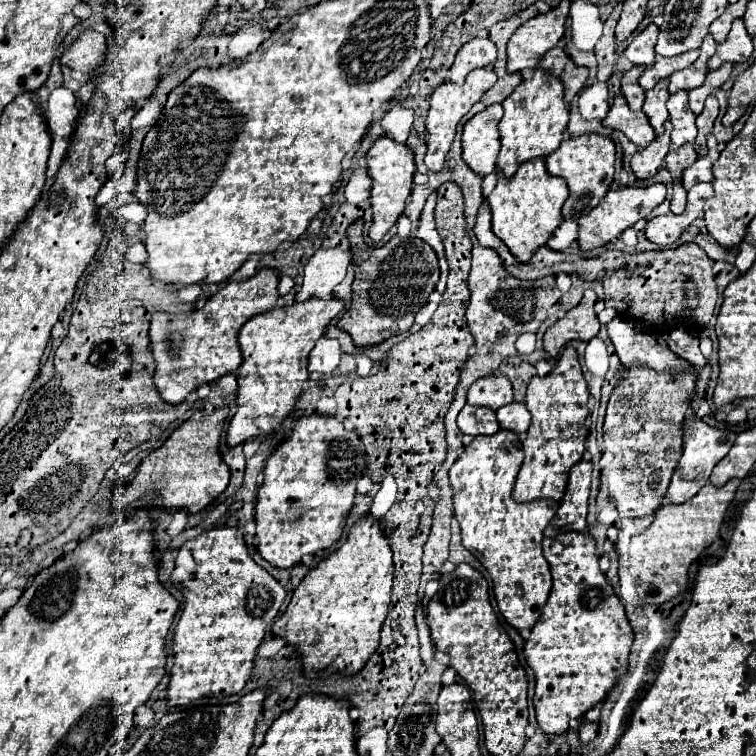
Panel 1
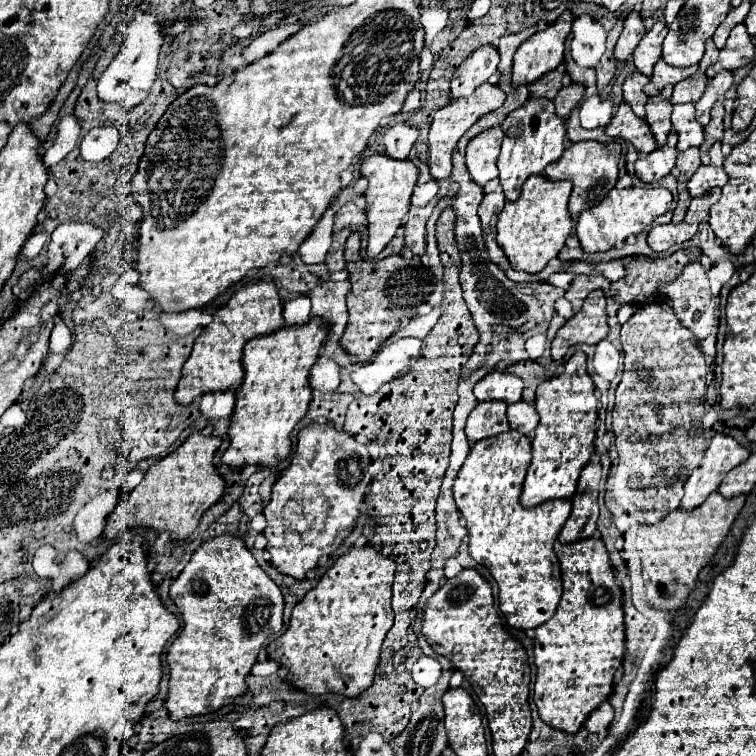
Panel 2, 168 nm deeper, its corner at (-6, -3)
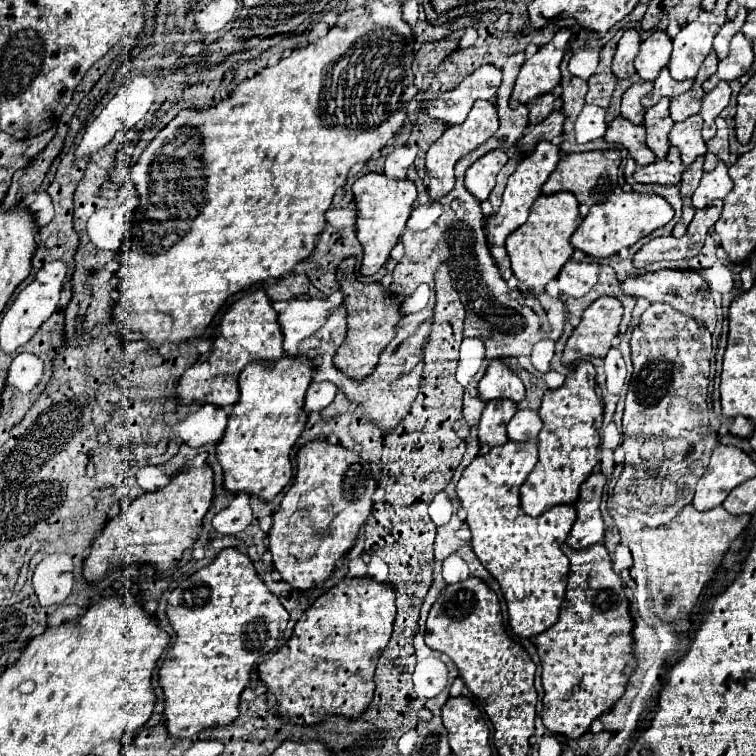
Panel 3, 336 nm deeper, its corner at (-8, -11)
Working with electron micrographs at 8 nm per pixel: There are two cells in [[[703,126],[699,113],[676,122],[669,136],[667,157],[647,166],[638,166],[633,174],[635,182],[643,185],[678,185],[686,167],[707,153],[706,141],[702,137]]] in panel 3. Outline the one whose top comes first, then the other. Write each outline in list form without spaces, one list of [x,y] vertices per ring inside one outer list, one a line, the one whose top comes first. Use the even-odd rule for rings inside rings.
[[[698,113],[682,122],[676,122],[671,129],[670,146],[678,148],[681,161],[686,167],[707,153],[706,141],[702,137],[703,126],[704,122]]]
[[[670,146],[666,158],[655,160],[647,166],[638,166],[633,178],[643,185],[678,185],[685,169],[678,148]]]

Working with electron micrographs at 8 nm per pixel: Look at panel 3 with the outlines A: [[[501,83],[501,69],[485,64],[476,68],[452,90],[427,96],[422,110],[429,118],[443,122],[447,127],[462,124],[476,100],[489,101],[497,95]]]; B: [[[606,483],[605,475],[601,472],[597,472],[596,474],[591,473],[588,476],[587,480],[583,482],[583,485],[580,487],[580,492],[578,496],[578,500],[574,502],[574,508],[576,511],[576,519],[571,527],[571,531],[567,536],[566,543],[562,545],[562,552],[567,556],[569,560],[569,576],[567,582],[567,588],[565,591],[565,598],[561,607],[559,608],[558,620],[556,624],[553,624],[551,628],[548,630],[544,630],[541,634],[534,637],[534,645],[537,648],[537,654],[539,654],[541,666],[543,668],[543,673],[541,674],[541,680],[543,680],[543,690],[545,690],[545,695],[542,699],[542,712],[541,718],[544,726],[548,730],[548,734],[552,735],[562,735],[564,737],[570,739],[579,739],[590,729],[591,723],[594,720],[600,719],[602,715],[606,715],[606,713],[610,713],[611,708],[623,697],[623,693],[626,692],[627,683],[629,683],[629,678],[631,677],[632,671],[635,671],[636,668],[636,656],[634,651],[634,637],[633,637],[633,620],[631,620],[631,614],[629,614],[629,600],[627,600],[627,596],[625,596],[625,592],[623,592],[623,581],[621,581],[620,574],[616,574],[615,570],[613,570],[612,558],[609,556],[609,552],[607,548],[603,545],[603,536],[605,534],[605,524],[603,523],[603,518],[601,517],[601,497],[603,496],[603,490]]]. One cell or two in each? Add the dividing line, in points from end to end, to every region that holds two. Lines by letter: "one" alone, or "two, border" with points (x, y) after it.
A: one
B: two, border (602, 542), (594, 543), (583, 549), (574, 549), (566, 543)

